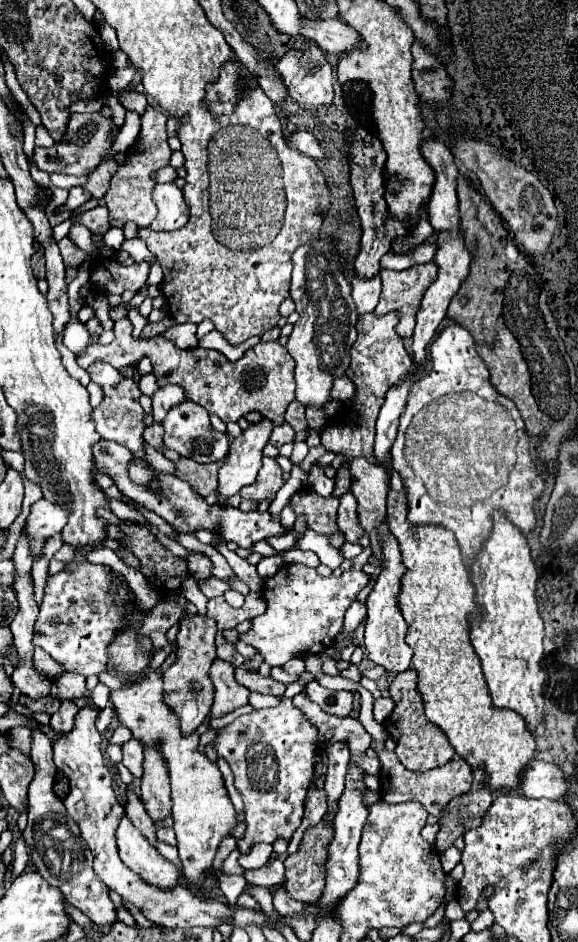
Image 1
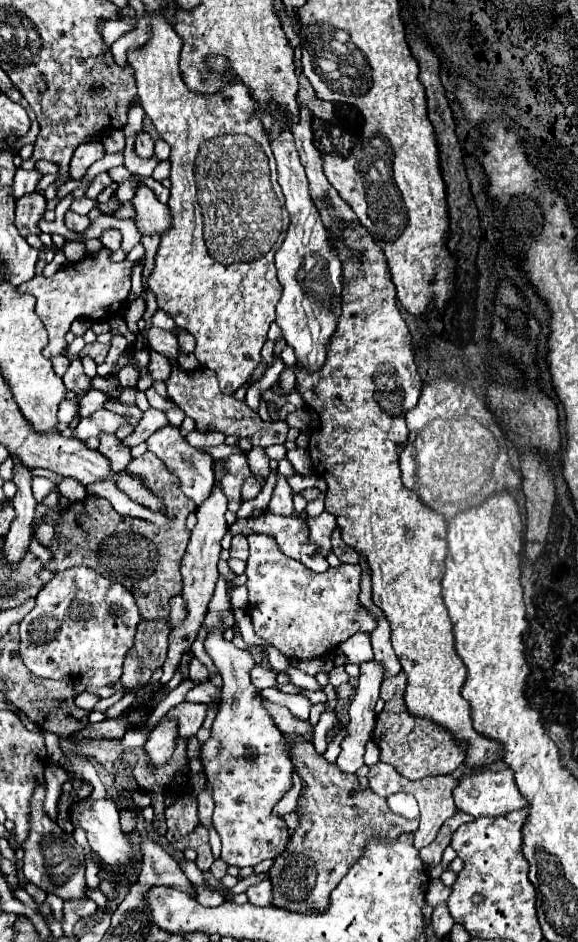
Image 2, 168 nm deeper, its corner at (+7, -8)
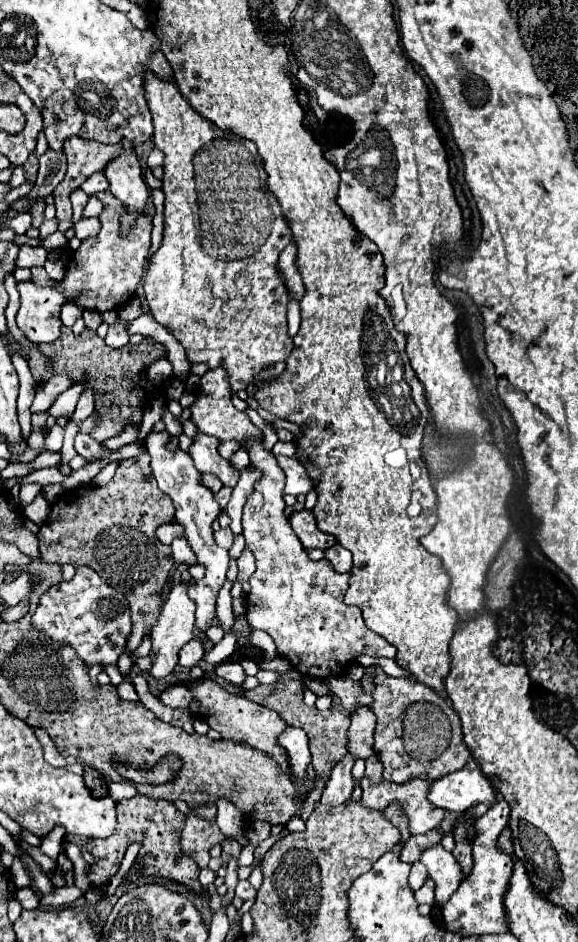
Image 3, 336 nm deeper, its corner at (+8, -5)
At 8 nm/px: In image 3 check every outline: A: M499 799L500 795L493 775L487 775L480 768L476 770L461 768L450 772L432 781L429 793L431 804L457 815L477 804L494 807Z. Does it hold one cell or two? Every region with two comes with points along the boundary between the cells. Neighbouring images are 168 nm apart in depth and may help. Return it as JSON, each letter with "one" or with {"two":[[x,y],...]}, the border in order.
{"A":"one"}

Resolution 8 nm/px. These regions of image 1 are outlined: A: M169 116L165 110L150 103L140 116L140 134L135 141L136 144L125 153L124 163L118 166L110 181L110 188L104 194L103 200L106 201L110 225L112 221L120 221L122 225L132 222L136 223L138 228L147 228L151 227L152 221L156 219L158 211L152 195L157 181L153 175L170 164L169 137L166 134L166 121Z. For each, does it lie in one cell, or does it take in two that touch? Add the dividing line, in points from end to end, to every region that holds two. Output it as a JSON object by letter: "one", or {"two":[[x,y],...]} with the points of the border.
{"A":"one"}

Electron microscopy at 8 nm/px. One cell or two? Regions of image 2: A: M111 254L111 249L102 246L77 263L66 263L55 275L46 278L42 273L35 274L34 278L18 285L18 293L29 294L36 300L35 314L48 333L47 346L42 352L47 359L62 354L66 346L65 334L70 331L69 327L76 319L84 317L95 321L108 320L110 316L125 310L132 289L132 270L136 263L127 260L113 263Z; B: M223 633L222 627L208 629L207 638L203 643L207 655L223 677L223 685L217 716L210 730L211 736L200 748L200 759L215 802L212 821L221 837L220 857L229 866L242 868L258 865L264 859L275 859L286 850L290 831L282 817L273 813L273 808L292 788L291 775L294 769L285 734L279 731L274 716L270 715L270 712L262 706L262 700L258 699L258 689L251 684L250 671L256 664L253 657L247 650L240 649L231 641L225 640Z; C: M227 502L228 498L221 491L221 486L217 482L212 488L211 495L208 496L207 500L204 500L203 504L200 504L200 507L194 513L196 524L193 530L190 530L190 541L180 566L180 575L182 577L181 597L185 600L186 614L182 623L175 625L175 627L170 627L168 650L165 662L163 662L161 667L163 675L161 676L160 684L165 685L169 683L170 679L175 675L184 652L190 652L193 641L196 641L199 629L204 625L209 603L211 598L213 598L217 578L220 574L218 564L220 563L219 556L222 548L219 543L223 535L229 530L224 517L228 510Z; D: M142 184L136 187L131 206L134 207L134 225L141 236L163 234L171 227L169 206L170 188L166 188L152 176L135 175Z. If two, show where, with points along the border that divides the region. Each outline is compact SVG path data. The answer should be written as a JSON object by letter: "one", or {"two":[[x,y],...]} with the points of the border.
{"A":"one","B":"one","C":"one","D":{"two":[[142,184],[154,194],[165,204]]}}

